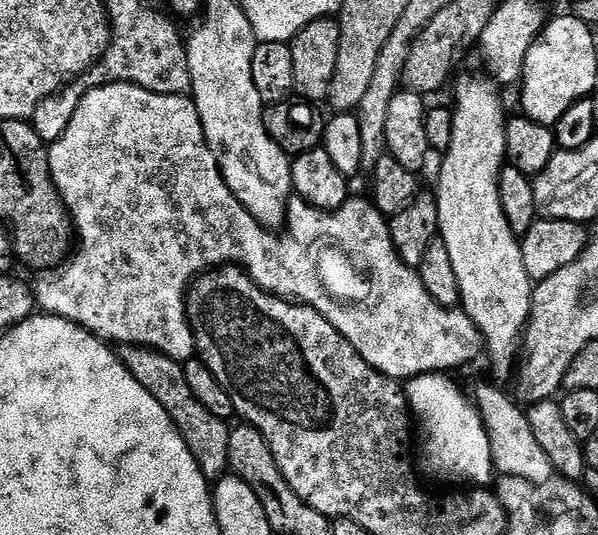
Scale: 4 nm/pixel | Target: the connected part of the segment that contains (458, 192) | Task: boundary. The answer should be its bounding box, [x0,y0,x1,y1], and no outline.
[439,81,533,374]

